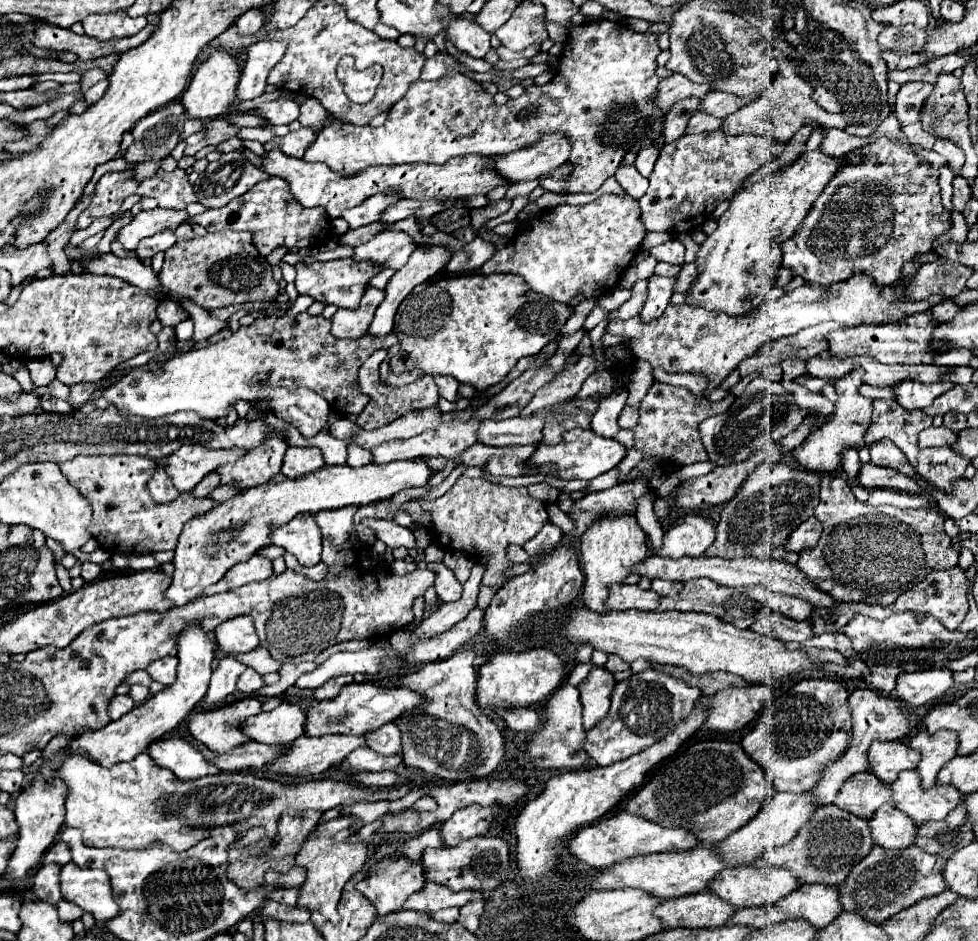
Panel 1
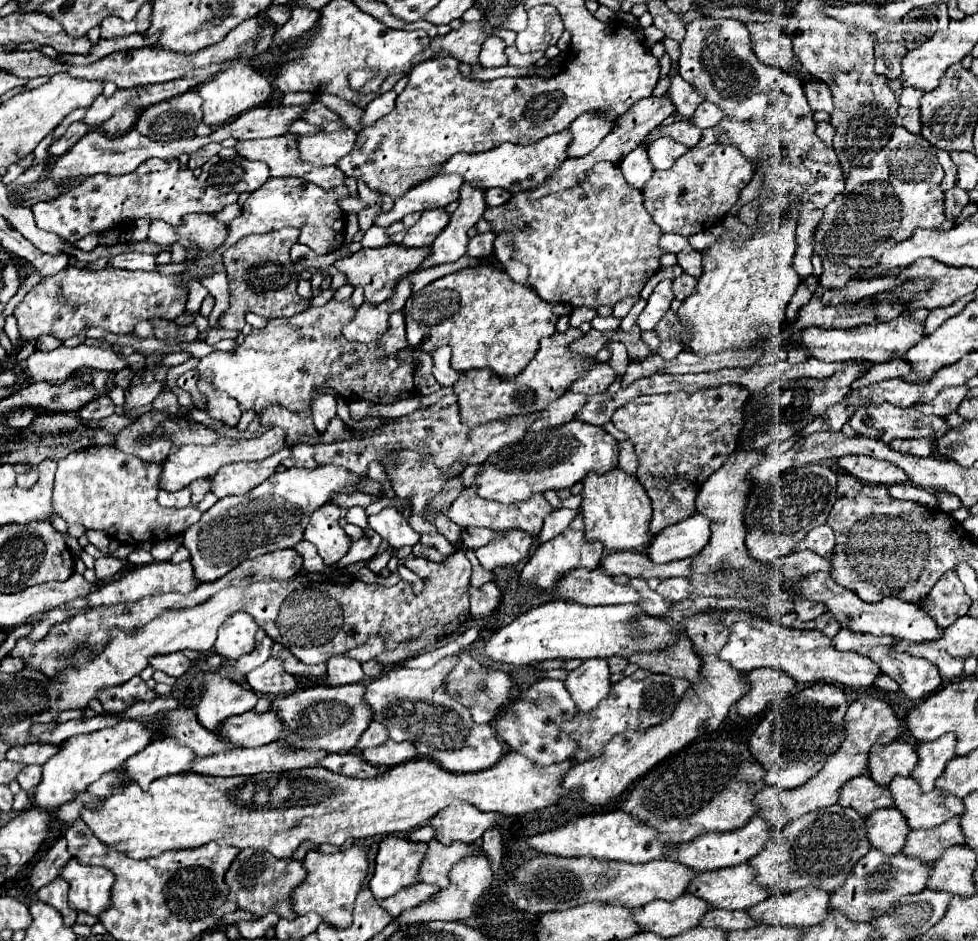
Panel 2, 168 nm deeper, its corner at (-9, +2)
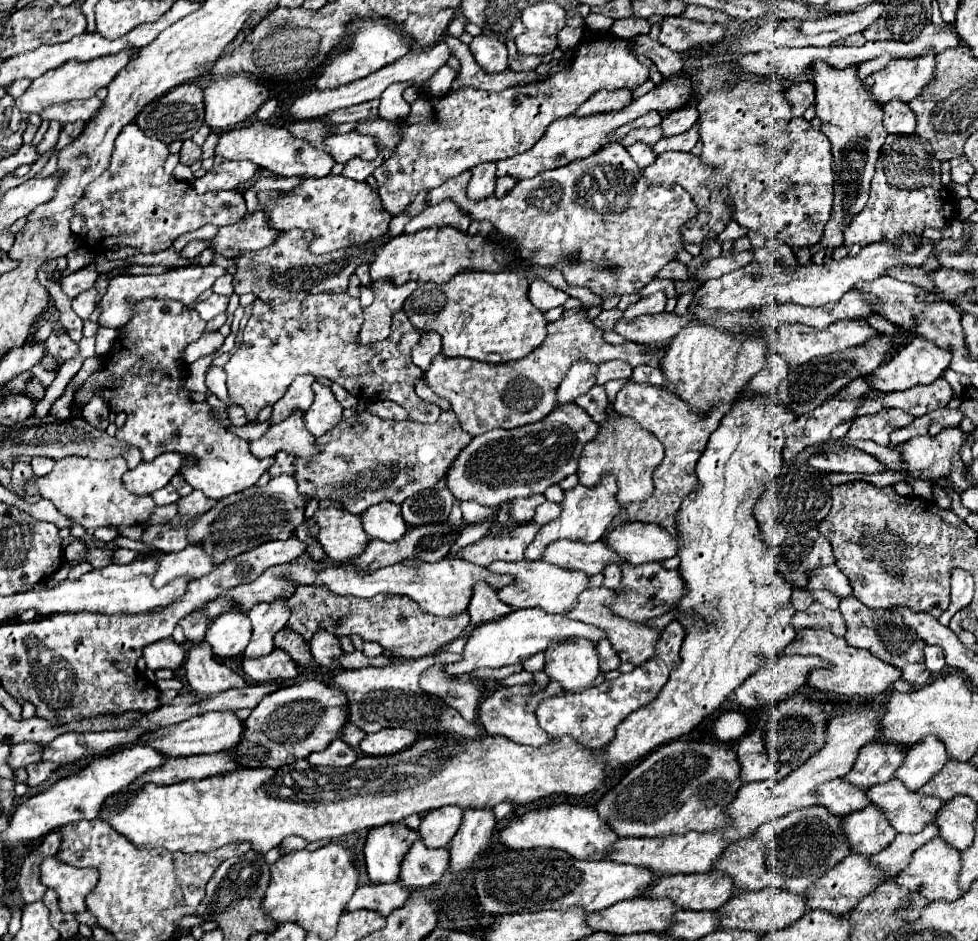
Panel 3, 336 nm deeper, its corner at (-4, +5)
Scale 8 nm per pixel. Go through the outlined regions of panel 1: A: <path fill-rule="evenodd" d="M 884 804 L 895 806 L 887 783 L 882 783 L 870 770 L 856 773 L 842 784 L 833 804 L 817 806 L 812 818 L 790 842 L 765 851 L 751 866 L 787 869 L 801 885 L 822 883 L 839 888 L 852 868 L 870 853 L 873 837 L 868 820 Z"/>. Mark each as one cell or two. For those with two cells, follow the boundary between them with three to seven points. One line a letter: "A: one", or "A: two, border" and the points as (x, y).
A: two, border (833, 804), (850, 812), (867, 820)

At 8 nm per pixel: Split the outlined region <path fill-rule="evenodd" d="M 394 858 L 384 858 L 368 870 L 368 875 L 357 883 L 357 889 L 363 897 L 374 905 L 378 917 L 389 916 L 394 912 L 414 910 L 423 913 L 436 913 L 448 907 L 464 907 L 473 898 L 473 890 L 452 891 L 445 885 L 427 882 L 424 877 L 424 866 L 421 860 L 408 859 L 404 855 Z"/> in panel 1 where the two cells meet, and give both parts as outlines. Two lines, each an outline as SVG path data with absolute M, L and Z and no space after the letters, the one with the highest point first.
M398 855L398 861L390 861L394 858L384 858L368 870L368 875L362 882L357 883L357 889L363 897L374 905L378 917L389 916L394 912L402 912L403 905L414 892L420 891L424 887L426 878L424 877L424 866L421 860L408 859L404 855Z
M426 882L420 891L414 892L403 905L403 910L436 913L448 907L464 907L473 898L473 890L452 891L445 885Z

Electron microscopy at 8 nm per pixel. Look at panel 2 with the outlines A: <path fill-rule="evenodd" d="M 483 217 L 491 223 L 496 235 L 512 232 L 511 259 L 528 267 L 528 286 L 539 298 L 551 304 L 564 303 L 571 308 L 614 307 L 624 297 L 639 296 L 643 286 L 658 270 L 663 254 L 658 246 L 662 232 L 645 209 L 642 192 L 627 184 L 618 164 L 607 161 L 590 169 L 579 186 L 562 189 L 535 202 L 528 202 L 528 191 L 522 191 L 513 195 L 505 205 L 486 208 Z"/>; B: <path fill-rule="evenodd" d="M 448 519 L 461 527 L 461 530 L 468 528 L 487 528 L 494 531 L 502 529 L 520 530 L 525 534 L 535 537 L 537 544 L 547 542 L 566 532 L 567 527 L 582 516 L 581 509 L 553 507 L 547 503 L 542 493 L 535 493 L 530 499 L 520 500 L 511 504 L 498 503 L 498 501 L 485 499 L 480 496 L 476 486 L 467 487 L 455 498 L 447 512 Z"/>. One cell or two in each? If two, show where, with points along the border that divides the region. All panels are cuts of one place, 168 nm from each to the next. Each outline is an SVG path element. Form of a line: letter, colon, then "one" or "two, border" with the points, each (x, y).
A: one
B: two, border (554, 510), (543, 520), (539, 533), (534, 536)

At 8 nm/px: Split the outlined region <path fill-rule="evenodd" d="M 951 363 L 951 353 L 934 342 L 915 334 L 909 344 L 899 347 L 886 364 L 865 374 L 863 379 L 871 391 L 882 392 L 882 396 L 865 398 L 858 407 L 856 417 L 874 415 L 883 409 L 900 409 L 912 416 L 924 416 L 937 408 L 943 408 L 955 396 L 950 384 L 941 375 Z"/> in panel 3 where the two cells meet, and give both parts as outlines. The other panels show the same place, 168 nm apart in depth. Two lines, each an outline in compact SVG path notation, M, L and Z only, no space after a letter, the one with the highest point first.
M915 334L909 344L897 349L890 361L886 361L886 364L865 374L863 379L866 380L871 391L882 392L883 394L894 391L906 391L908 388L933 384L949 368L950 363L951 353L949 351L940 348L934 342L928 341L927 338Z
M940 377L927 386L865 398L858 407L856 417L874 415L883 409L900 409L915 417L924 416L937 408L946 407L955 396L954 393L950 384Z

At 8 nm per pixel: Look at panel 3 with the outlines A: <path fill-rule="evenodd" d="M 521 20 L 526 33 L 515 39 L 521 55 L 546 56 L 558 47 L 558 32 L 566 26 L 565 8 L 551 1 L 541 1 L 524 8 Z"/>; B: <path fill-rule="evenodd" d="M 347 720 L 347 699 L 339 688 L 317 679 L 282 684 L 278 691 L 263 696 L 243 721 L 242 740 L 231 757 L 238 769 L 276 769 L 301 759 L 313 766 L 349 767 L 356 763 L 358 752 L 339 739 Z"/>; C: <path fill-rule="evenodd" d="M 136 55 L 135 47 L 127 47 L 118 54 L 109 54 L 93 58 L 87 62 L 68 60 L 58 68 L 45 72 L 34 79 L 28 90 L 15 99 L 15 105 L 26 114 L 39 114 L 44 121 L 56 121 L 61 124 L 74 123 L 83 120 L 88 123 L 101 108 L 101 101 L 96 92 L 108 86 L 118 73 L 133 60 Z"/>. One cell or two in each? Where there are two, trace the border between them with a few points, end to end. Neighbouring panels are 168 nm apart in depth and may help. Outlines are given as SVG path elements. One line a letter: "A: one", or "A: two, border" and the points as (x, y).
A: one
B: two, border (338, 739), (334, 739), (318, 751), (312, 751), (306, 758)
C: two, border (95, 96), (50, 104), (39, 114)

